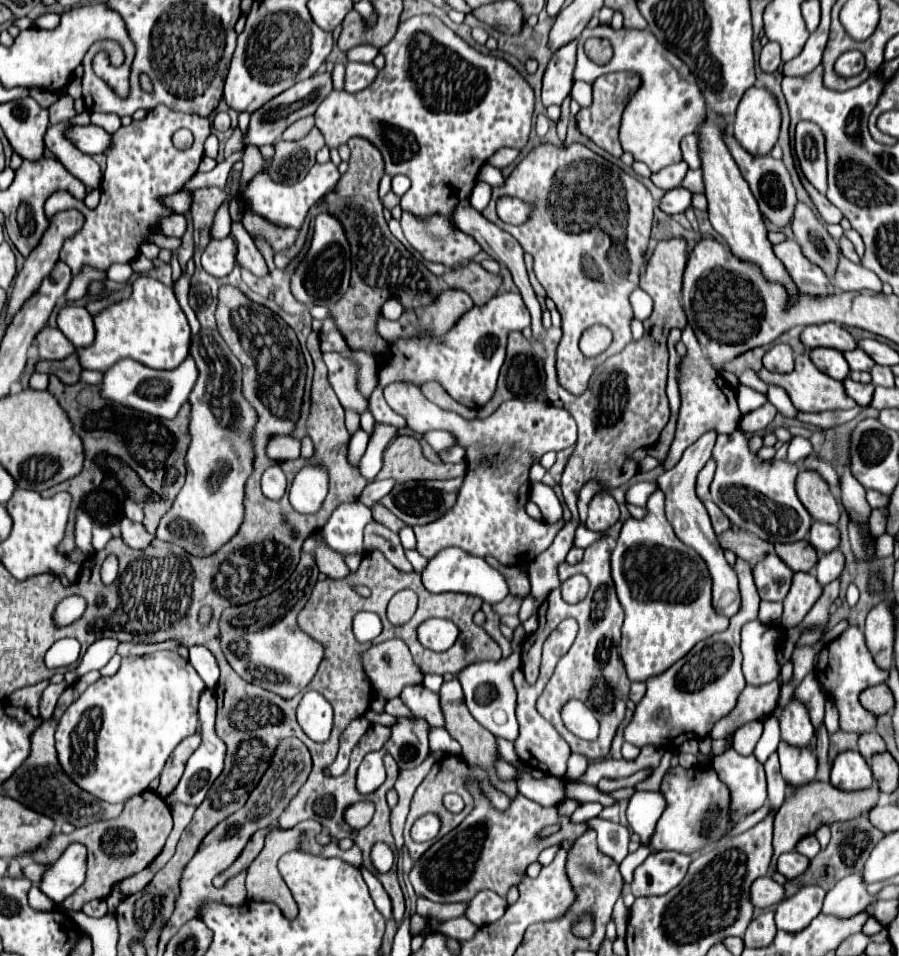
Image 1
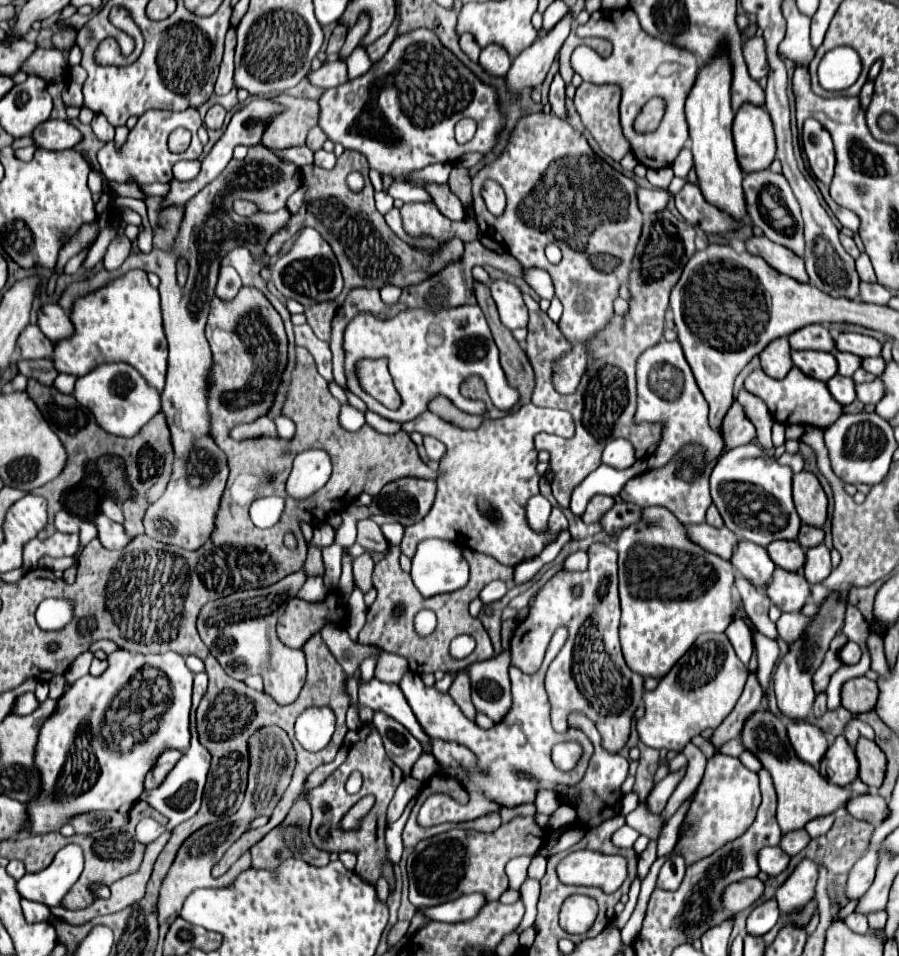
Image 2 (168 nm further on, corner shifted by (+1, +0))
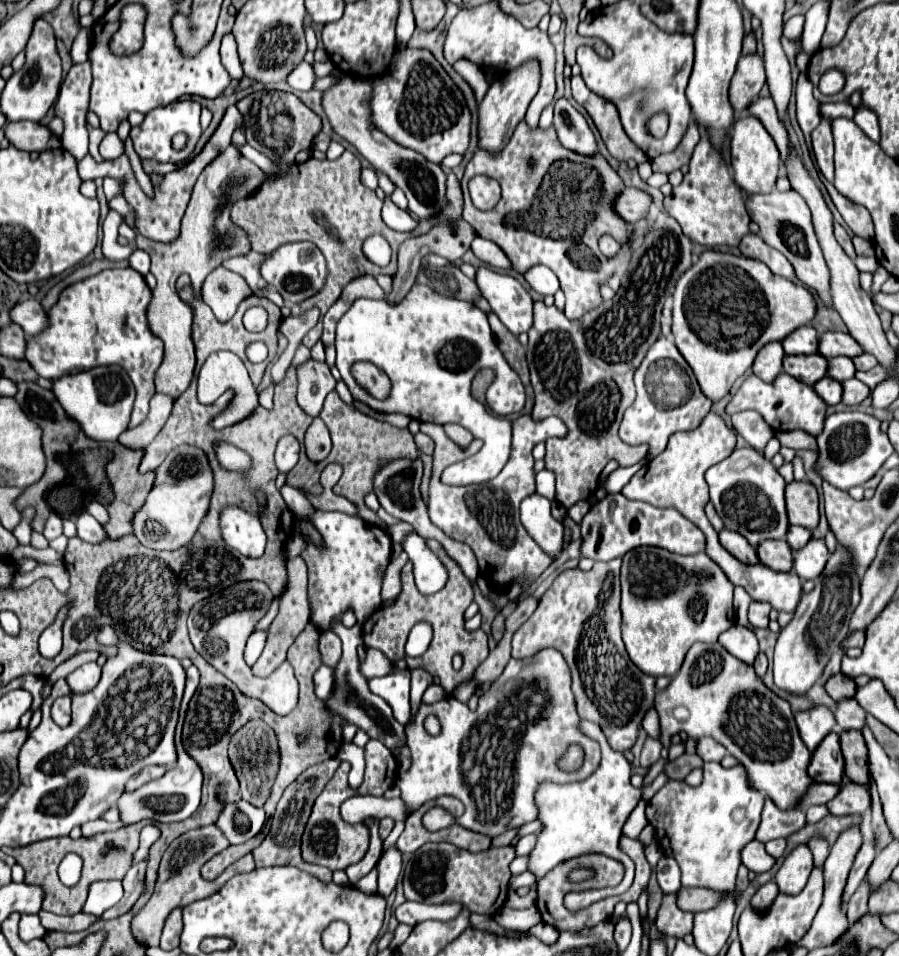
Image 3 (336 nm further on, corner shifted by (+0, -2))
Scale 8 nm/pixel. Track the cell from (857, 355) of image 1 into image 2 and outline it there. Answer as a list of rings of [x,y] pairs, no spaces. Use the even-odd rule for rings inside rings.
[[[834,352],[836,360],[838,360],[838,374],[840,376],[852,376],[858,368],[862,358],[858,358],[856,354],[848,354],[848,352]]]

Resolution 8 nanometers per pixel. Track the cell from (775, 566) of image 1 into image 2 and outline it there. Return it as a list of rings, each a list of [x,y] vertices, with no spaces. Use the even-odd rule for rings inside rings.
[[[740,540],[734,548],[732,560],[734,568],[746,578],[750,580],[756,588],[766,586],[764,582],[770,582],[770,574],[774,572],[774,562],[770,560],[766,548],[762,546],[754,546],[754,542],[746,542]]]

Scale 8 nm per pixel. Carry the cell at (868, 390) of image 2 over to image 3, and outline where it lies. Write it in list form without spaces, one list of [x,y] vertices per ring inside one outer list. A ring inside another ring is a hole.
[[[857,378],[843,382],[843,404],[847,404],[847,406],[861,404],[865,398],[869,398],[869,394],[871,394],[869,386]]]

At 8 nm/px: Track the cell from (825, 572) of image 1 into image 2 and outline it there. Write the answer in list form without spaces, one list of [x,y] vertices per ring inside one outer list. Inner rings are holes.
[[[818,544],[814,548],[806,550],[806,562],[804,562],[804,576],[810,584],[818,584],[824,578],[828,578],[832,570],[830,564],[830,550],[824,544]]]

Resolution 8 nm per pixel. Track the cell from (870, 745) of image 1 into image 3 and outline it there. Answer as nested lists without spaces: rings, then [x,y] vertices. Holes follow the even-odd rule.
[[[845,700],[839,702],[837,710],[835,710],[835,720],[837,720],[837,728],[839,730],[863,730],[865,722],[865,712],[863,708],[859,708],[857,700]]]

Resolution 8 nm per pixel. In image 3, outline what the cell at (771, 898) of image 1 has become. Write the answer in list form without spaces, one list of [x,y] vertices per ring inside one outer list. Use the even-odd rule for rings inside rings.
[[[681,888],[677,892],[677,904],[681,910],[689,910],[689,912],[705,912],[707,908],[715,908],[715,904],[719,904],[719,900],[723,900],[723,896],[727,896],[725,892],[711,892],[709,888]]]

